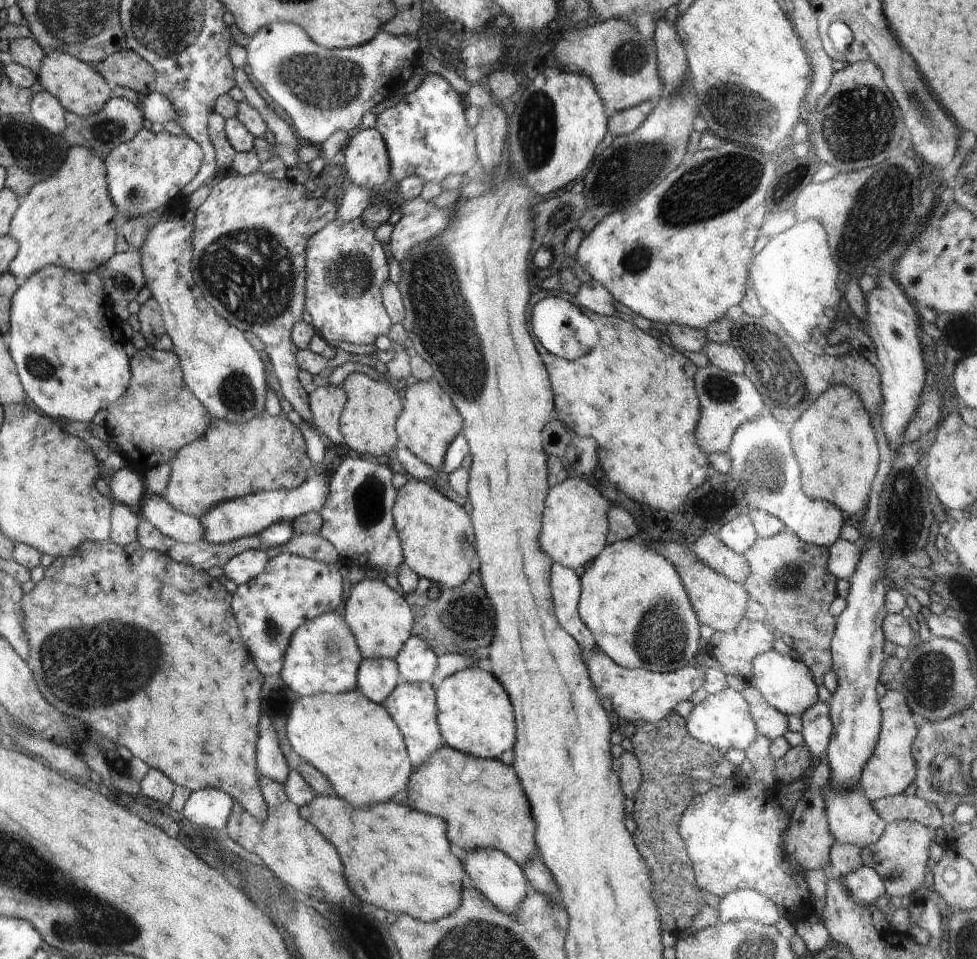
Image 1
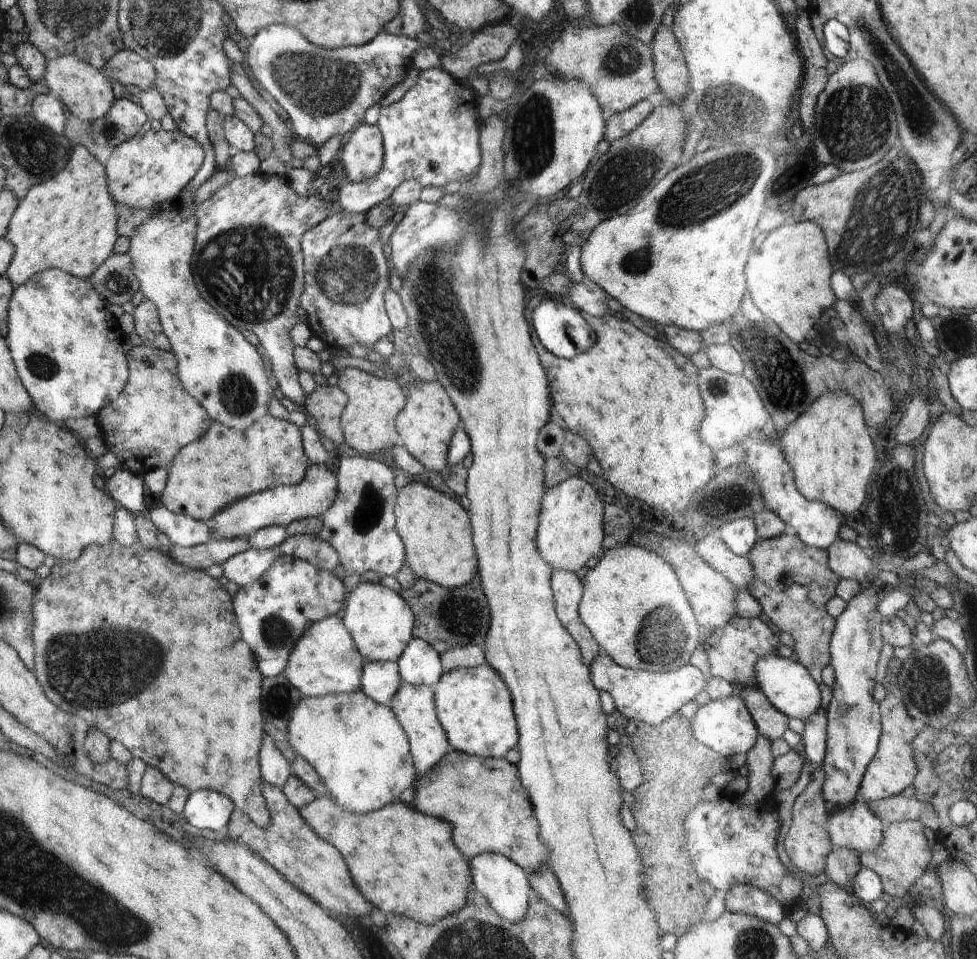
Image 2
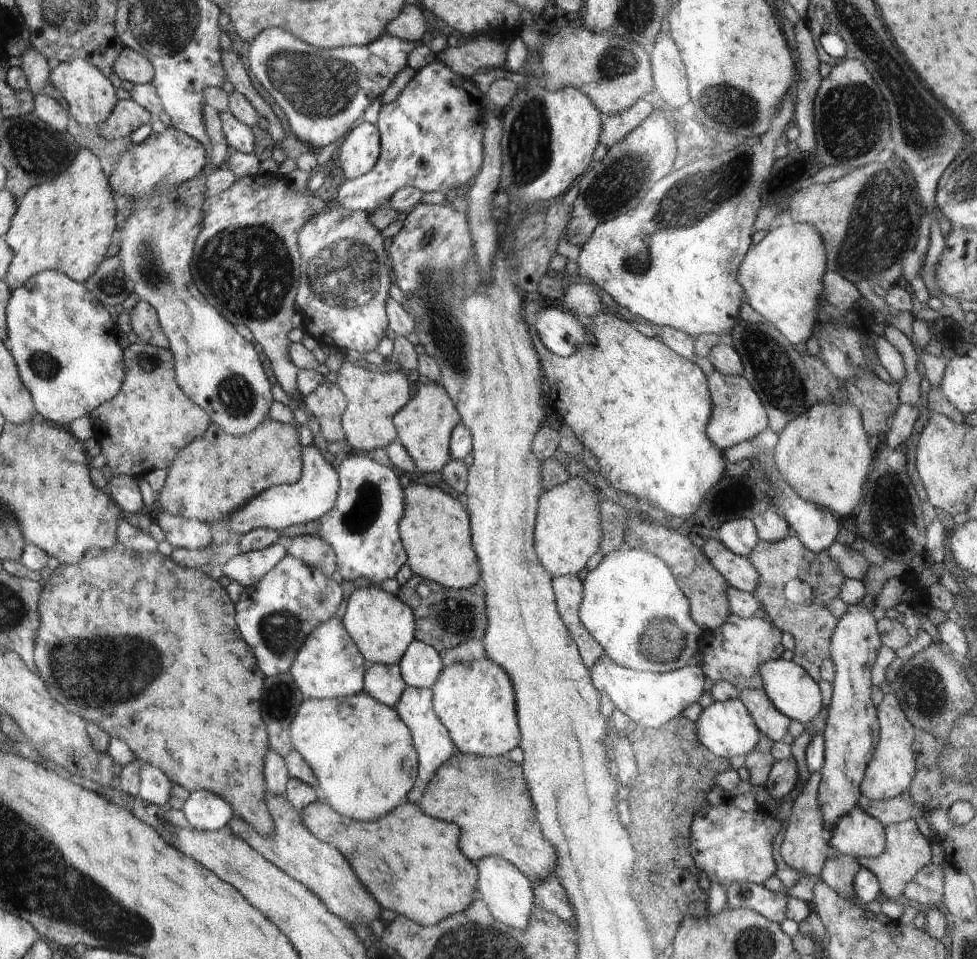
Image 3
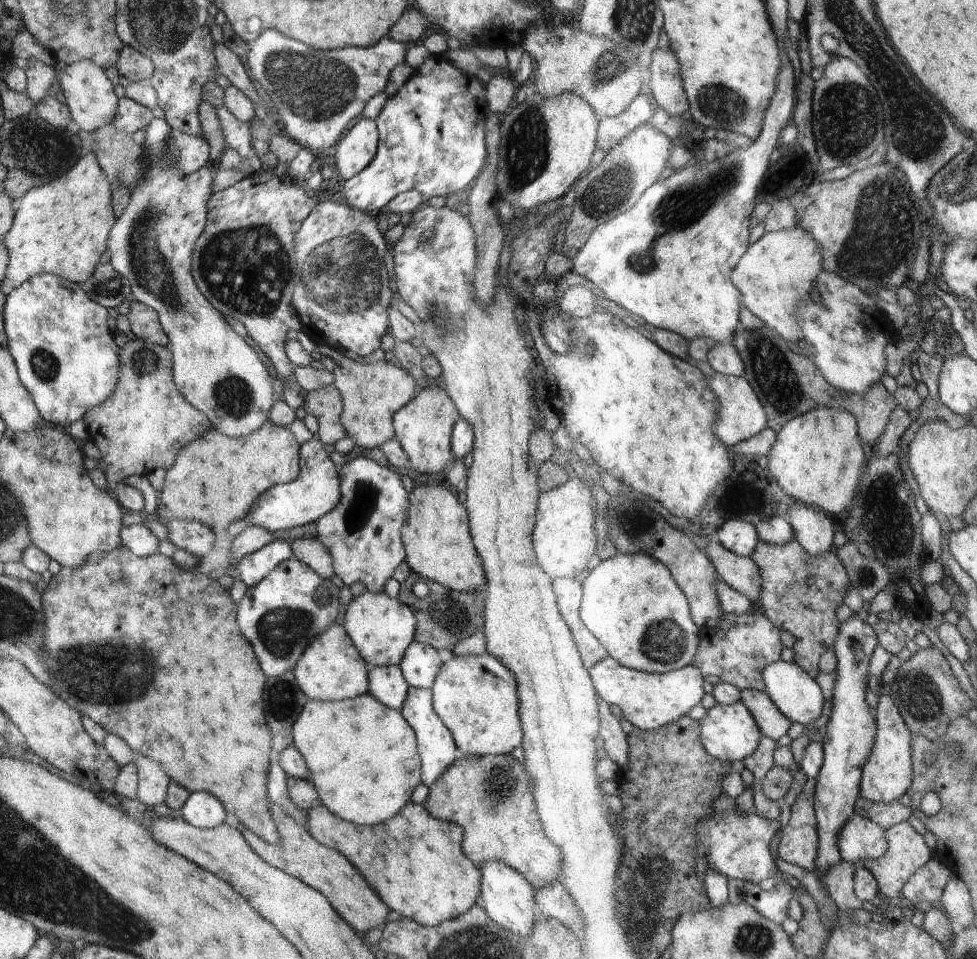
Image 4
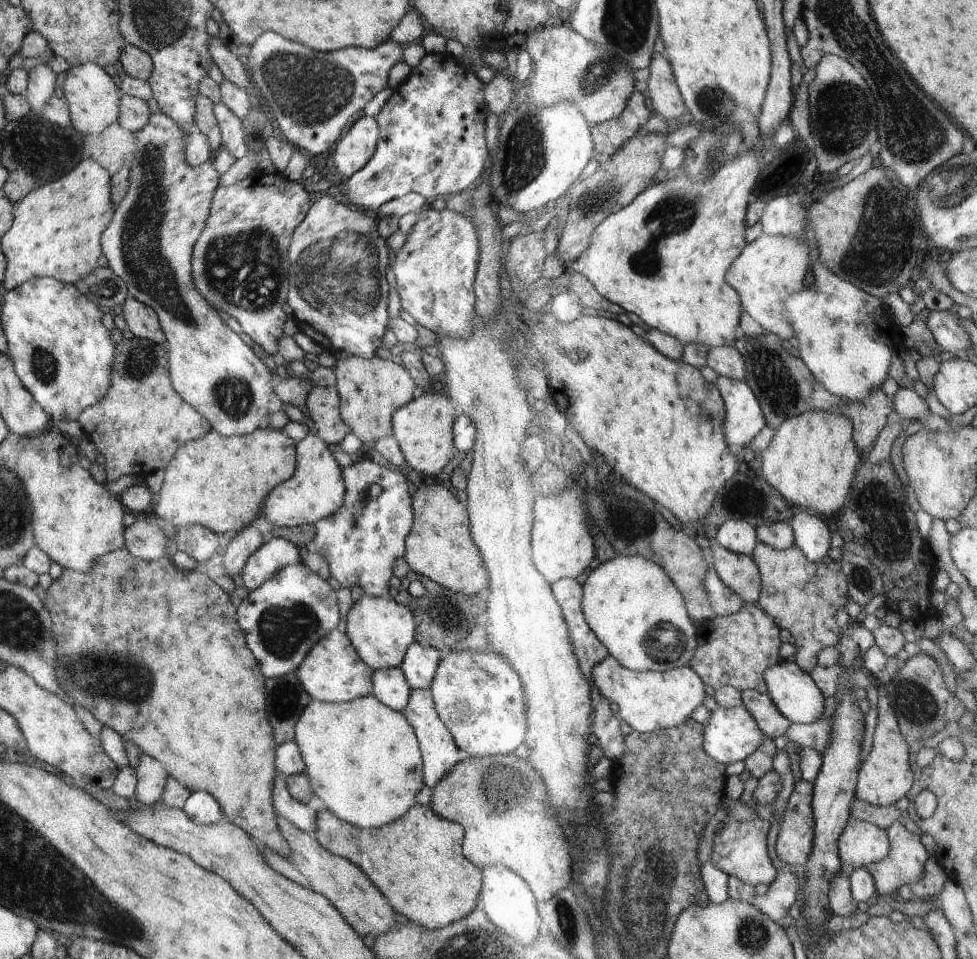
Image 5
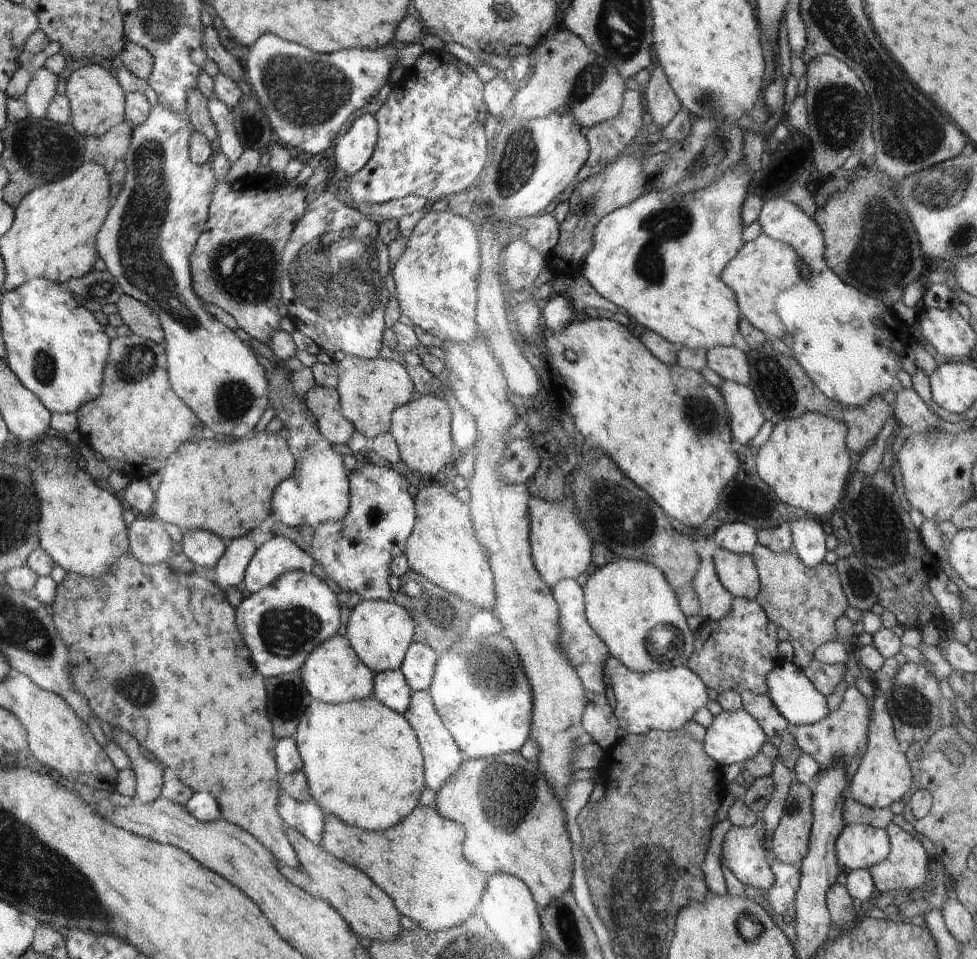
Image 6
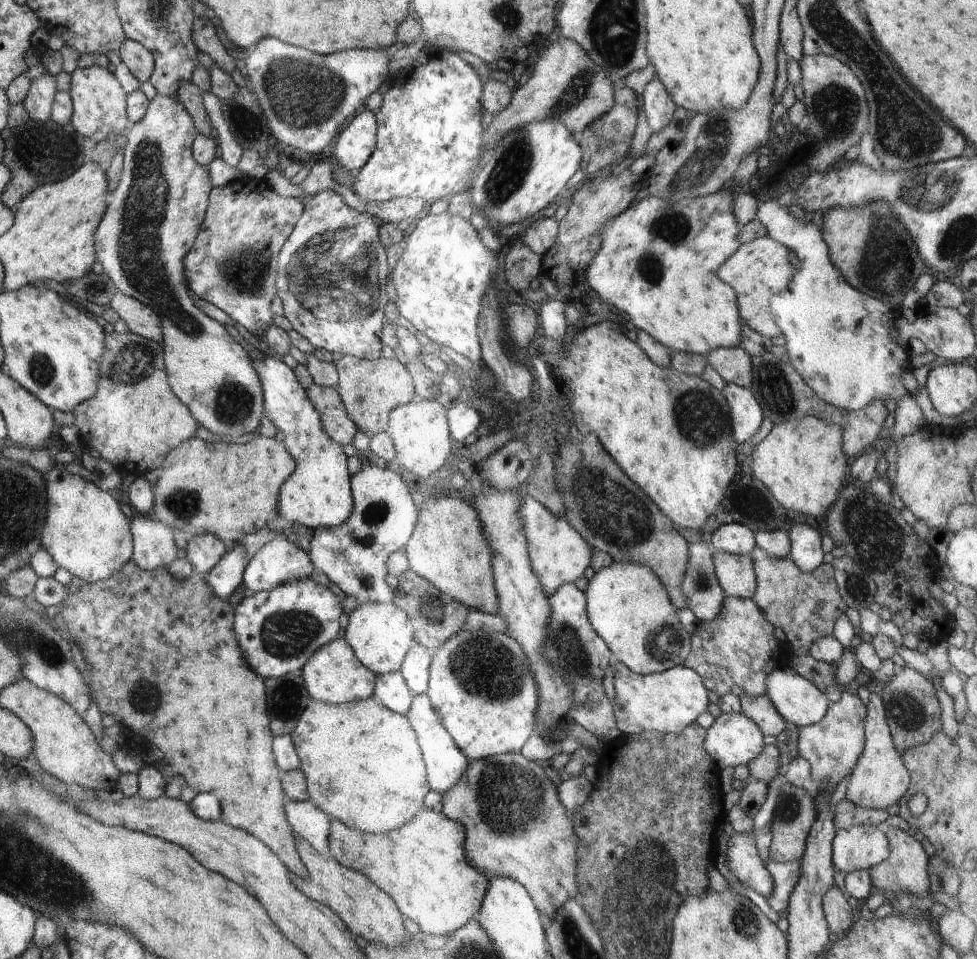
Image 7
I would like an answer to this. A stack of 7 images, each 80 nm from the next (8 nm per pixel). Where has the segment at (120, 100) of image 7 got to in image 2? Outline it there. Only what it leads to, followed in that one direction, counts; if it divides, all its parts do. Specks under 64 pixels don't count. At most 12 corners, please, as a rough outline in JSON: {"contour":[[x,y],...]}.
{"contour":[[73,55],[43,79],[71,115],[91,123],[115,103],[110,82]]}

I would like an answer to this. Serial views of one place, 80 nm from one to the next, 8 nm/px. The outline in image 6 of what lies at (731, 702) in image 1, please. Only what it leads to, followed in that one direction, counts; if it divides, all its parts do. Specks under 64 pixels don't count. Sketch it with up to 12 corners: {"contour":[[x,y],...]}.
{"contour":[[743,708],[708,725],[704,750],[720,766],[742,763],[768,740]]}

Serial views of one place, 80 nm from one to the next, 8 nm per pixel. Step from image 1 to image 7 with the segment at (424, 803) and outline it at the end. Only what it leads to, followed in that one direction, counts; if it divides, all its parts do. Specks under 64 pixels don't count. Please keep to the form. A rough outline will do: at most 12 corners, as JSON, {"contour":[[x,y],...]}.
{"contour":[[469,761],[441,798],[466,858],[544,919],[576,896],[577,834],[543,763]]}

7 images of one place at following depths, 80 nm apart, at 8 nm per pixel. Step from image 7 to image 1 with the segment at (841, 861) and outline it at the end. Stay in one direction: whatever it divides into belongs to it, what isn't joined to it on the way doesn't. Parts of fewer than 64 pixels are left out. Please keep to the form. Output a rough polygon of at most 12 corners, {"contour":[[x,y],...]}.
{"contour":[[858,784],[824,790],[828,828],[861,850],[886,823]]}

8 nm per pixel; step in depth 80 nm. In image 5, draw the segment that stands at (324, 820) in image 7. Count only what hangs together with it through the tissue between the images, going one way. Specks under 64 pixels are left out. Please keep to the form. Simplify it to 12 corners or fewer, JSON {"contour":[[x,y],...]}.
{"contour":[[285,776],[274,778],[272,800],[278,817],[314,836],[318,813],[292,798]]}

